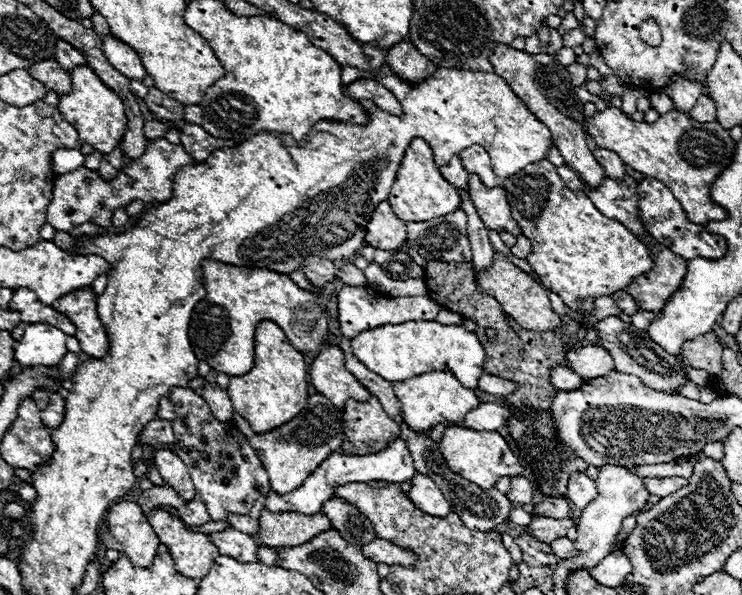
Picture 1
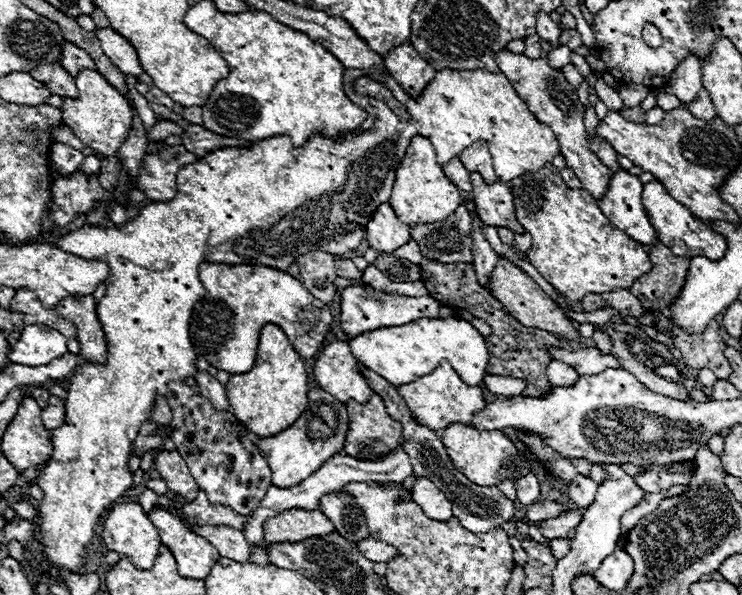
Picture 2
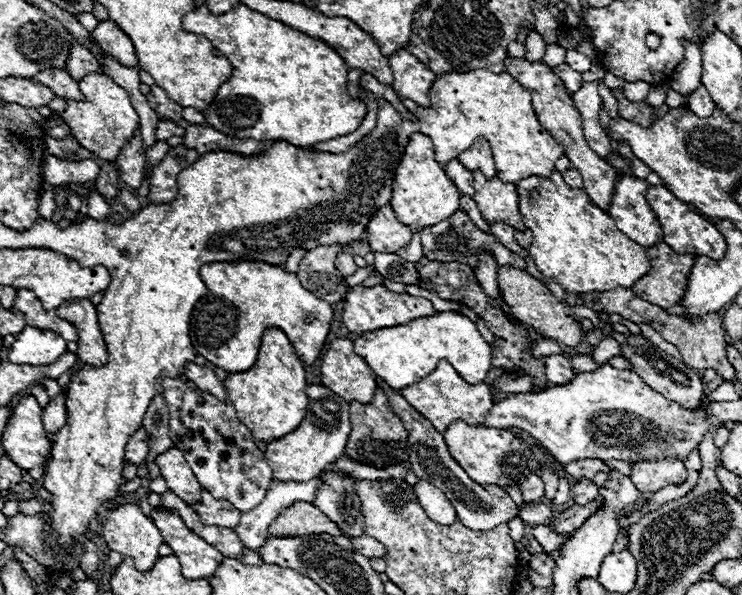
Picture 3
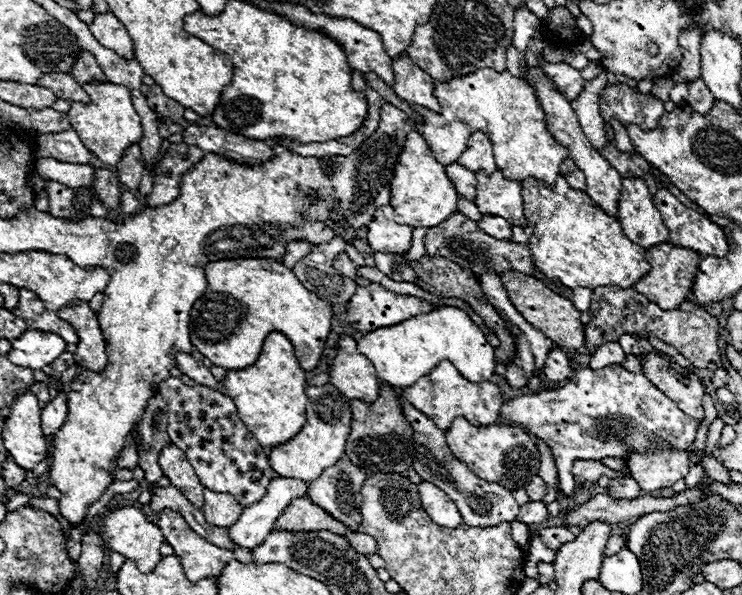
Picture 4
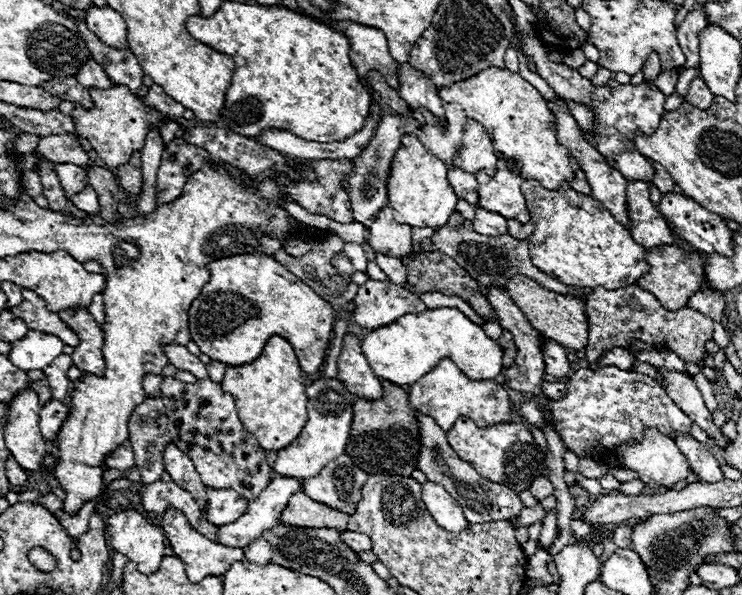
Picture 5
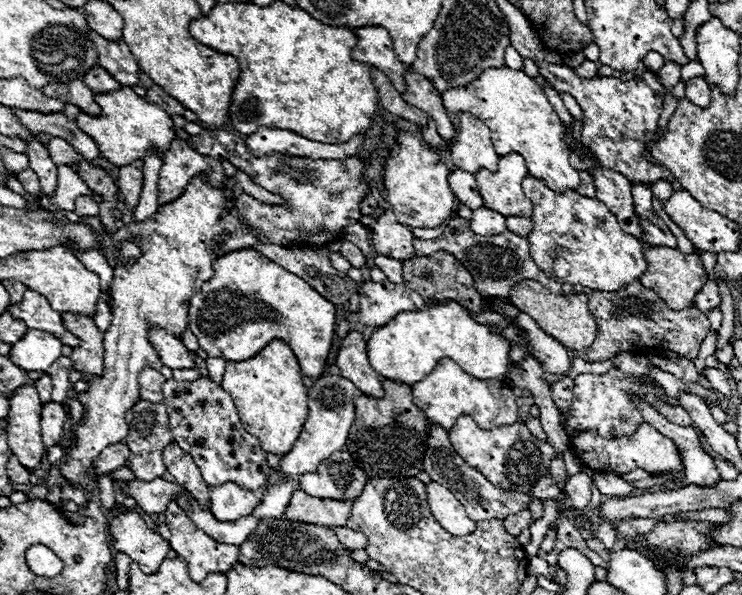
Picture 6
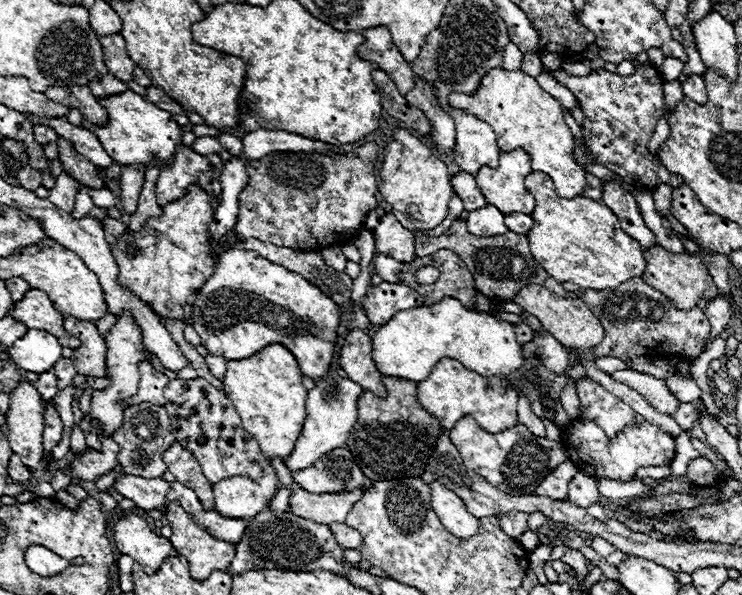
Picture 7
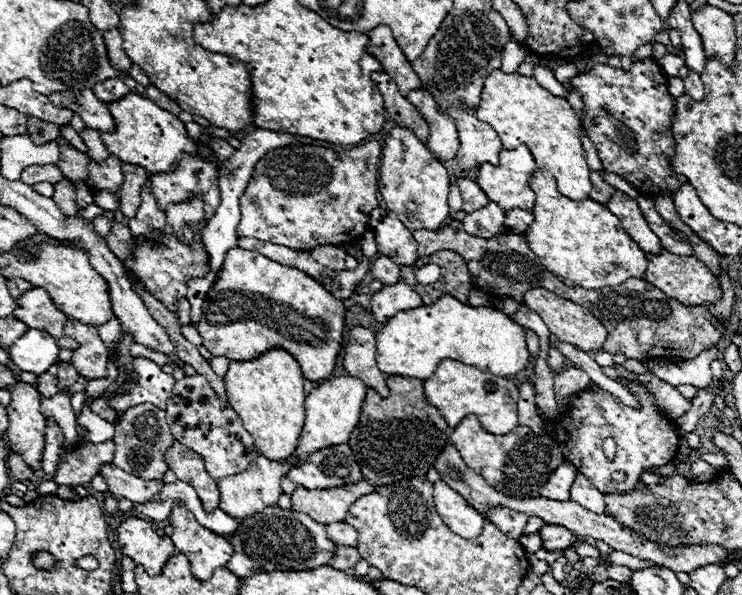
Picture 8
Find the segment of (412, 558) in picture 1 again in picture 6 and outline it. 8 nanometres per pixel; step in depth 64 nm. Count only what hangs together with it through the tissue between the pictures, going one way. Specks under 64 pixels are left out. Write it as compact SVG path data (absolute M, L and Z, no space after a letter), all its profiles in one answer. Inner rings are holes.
M336 528L334 532L336 532L338 540L344 544L344 548L348 548L348 550L360 550L360 548L368 546L368 538L362 532L356 532L350 528Z

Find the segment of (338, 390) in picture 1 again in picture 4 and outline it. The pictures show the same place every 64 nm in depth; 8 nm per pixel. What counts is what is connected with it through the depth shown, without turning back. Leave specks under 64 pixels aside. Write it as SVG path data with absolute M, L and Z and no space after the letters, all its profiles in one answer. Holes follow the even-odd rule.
M352 336L338 338L338 352L328 366L328 382L340 390L346 398L372 402L378 396L380 382L376 370L366 356L358 354L356 340Z

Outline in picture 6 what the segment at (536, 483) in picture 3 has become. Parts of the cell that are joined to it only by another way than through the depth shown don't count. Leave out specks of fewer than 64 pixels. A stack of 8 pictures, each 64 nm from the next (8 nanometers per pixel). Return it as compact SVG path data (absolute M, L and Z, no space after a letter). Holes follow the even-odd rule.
M542 476L532 488L532 496L540 498L540 500L548 500L548 498L556 500L558 494L560 494L560 486L550 476Z

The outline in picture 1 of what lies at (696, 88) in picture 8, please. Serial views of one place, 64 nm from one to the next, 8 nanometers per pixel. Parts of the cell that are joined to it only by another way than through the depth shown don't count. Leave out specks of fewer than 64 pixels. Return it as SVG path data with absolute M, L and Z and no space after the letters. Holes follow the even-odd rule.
M702 94L698 98L698 102L696 102L696 106L692 108L690 118L698 120L698 122L714 122L716 120L716 106L714 106L714 102L706 94Z

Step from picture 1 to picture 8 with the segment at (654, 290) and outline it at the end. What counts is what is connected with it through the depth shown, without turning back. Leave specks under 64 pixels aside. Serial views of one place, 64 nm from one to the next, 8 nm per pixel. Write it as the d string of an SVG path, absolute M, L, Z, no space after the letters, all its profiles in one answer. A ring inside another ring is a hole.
M660 250L660 254L648 254L648 272L644 274L644 280L660 288L664 294L676 298L682 306L700 306L700 304L712 304L722 296L722 288L710 268L700 262L694 256L678 256L668 250Z

